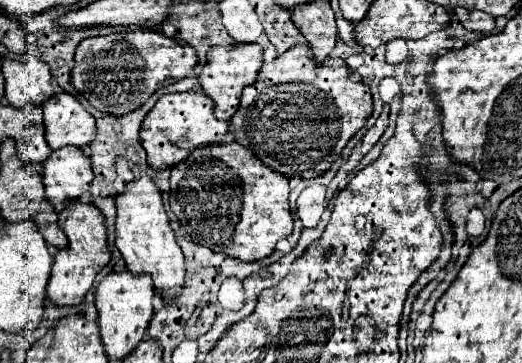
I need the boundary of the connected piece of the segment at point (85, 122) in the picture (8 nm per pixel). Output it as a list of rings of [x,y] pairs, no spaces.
[[[58,93],[56,97],[52,97],[52,101],[48,101],[48,105],[42,105],[44,109],[44,127],[46,127],[46,141],[48,145],[56,151],[62,149],[66,145],[74,145],[74,147],[86,147],[94,141],[96,137],[96,123],[94,117],[80,105],[80,101],[68,93]]]

